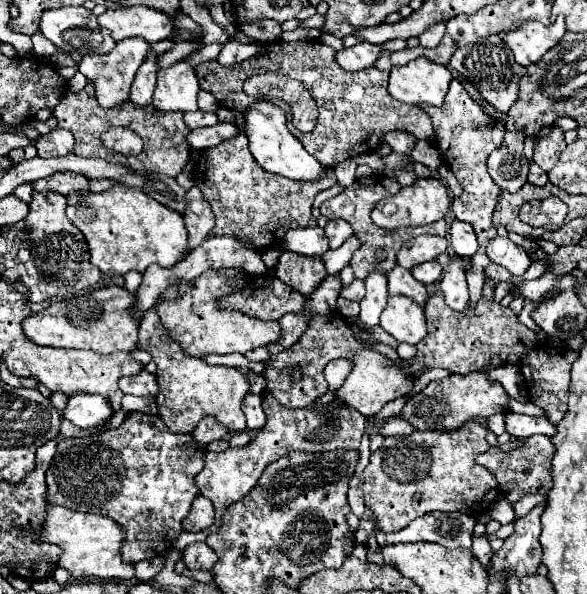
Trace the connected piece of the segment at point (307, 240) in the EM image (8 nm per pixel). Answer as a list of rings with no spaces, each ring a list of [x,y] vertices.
[[[297,228],[297,230],[287,230],[283,238],[283,248],[303,254],[303,256],[321,256],[327,252],[329,242],[323,232],[323,228]]]

